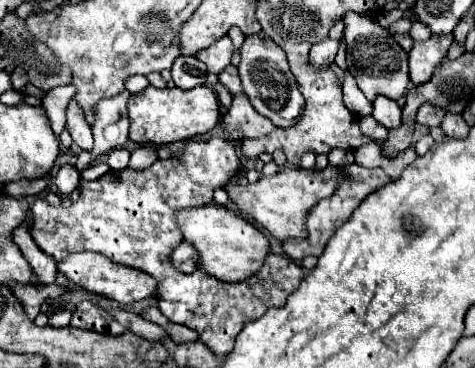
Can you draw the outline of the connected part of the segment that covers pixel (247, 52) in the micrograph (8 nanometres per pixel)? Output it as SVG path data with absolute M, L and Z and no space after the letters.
M263 32L247 36L241 46L241 64L239 64L239 76L243 82L243 90L253 104L253 108L269 118L279 128L289 128L301 118L301 110L305 106L305 100L297 88L297 82L289 70L287 56L283 48L279 48L269 36Z

